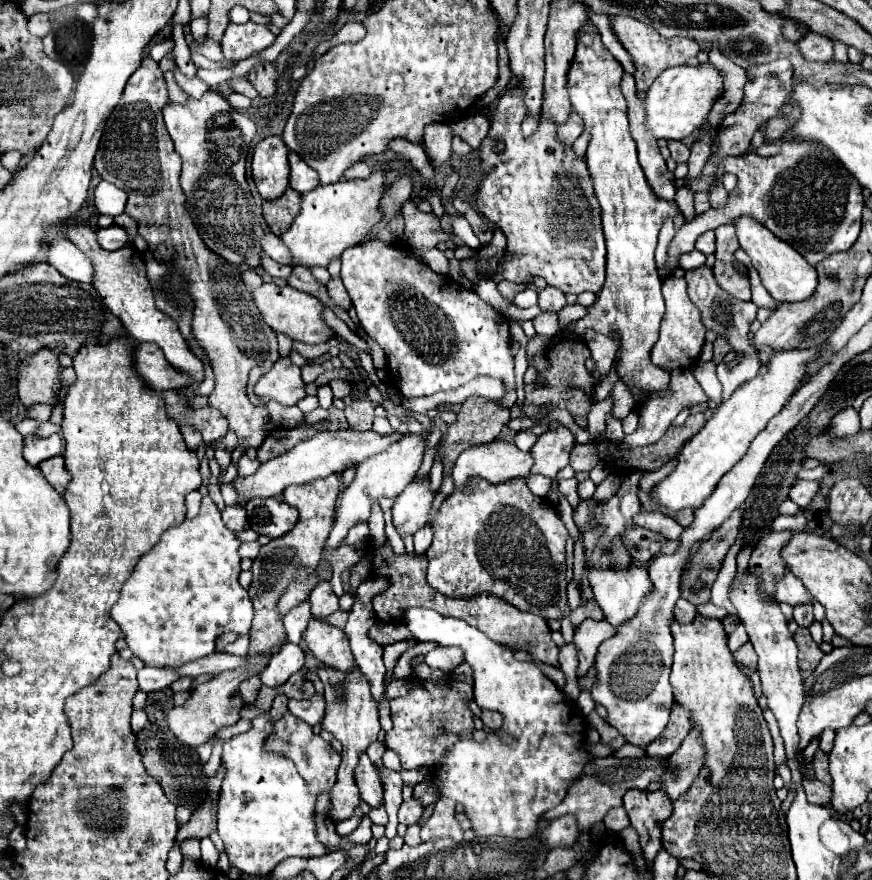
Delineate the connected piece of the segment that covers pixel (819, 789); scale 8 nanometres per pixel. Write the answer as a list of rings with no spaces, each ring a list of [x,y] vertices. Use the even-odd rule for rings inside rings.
[[[804,780],[804,792],[808,796],[808,802],[812,804],[820,804],[820,806],[826,806],[830,804],[830,796],[832,796],[832,790],[828,784],[822,784],[818,780]]]

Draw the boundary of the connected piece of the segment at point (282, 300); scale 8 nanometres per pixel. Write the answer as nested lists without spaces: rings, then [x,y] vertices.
[[[266,282],[260,288],[252,290],[252,296],[256,300],[256,306],[262,312],[264,322],[274,332],[282,332],[282,334],[290,336],[292,340],[298,340],[298,342],[304,342],[304,344],[322,344],[322,342],[328,342],[330,338],[336,336],[336,332],[322,318],[324,306],[320,304],[320,300],[306,294],[306,292],[298,292],[296,288],[292,288],[288,284],[278,286],[274,282]]]

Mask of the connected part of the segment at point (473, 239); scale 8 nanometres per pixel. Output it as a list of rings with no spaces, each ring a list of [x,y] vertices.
[[[459,215],[454,219],[453,231],[471,248],[478,249],[480,247],[480,242],[477,236],[474,234],[468,221],[463,216]]]

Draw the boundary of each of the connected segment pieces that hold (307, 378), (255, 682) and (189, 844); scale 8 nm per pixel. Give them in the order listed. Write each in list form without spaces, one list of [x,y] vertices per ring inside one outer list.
[[[329,360],[314,365],[305,365],[301,368],[301,377],[303,382],[314,382],[318,378],[318,376],[320,376],[320,374],[332,369],[333,365]]]
[[[248,678],[248,680],[244,680],[244,682],[240,684],[240,694],[242,694],[244,702],[246,702],[246,704],[254,704],[260,688],[262,688],[260,678]]]
[[[186,838],[180,848],[182,848],[184,858],[194,858],[194,860],[200,858],[200,840],[198,838],[194,838],[194,842],[192,842],[192,838],[190,840]]]

